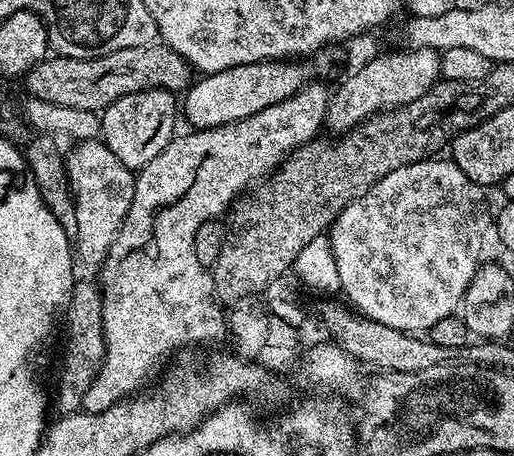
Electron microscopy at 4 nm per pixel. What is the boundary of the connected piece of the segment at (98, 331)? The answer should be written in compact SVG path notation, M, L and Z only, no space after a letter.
M77 279L72 285L72 299L66 309L68 341L64 344L64 365L60 368L60 385L56 388L56 404L61 413L77 411L84 403L86 390L100 373L104 361L104 327L102 326L102 298L95 283Z

